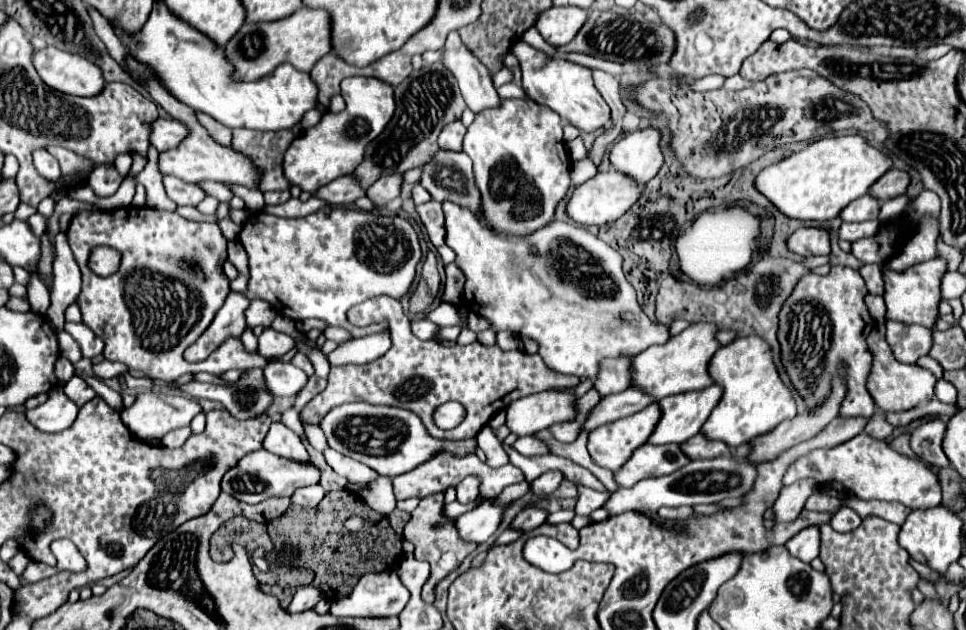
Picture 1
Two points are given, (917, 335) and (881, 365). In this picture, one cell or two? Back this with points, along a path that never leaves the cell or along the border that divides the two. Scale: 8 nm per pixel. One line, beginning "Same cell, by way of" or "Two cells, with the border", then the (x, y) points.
Two cells, with the border (885, 325), (887, 328), (885, 335), (894, 356), (900, 362), (916, 363)

